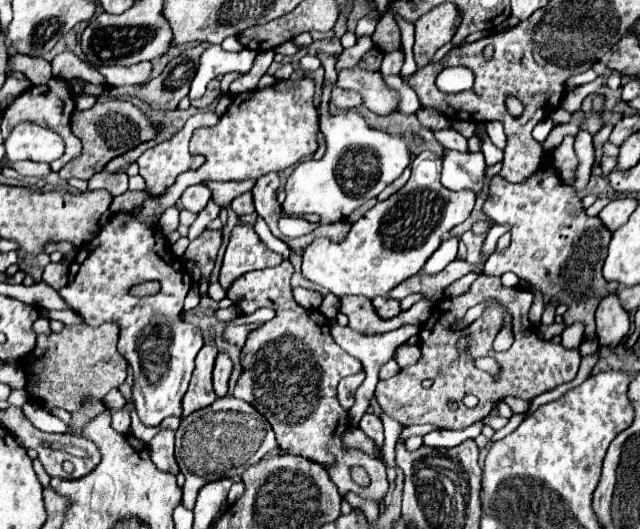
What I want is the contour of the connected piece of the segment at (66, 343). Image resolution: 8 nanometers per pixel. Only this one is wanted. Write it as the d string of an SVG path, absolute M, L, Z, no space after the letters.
M86 323L66 325L60 333L38 335L34 351L22 359L22 369L28 373L26 391L30 399L40 403L48 413L54 407L74 413L84 401L102 401L110 389L120 387L126 379L126 361L118 353L116 343L116 323L102 323L98 327Z

